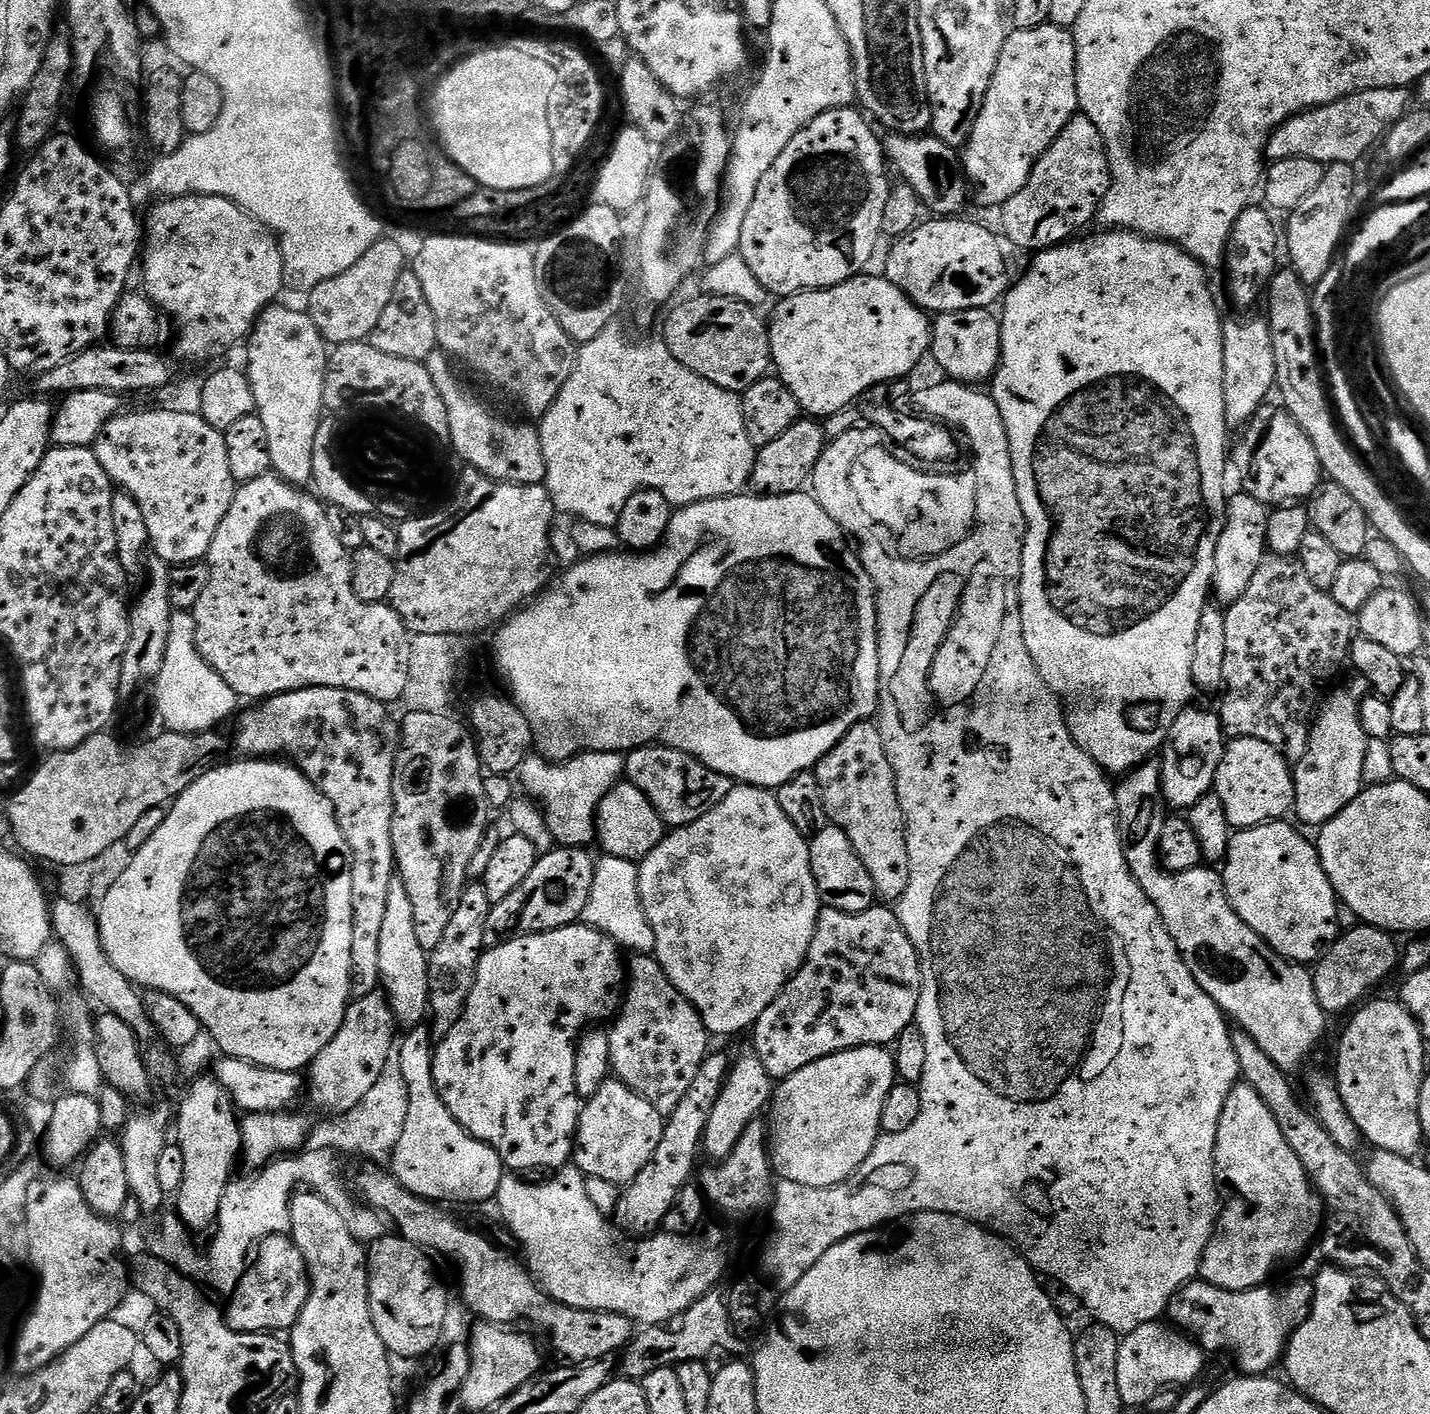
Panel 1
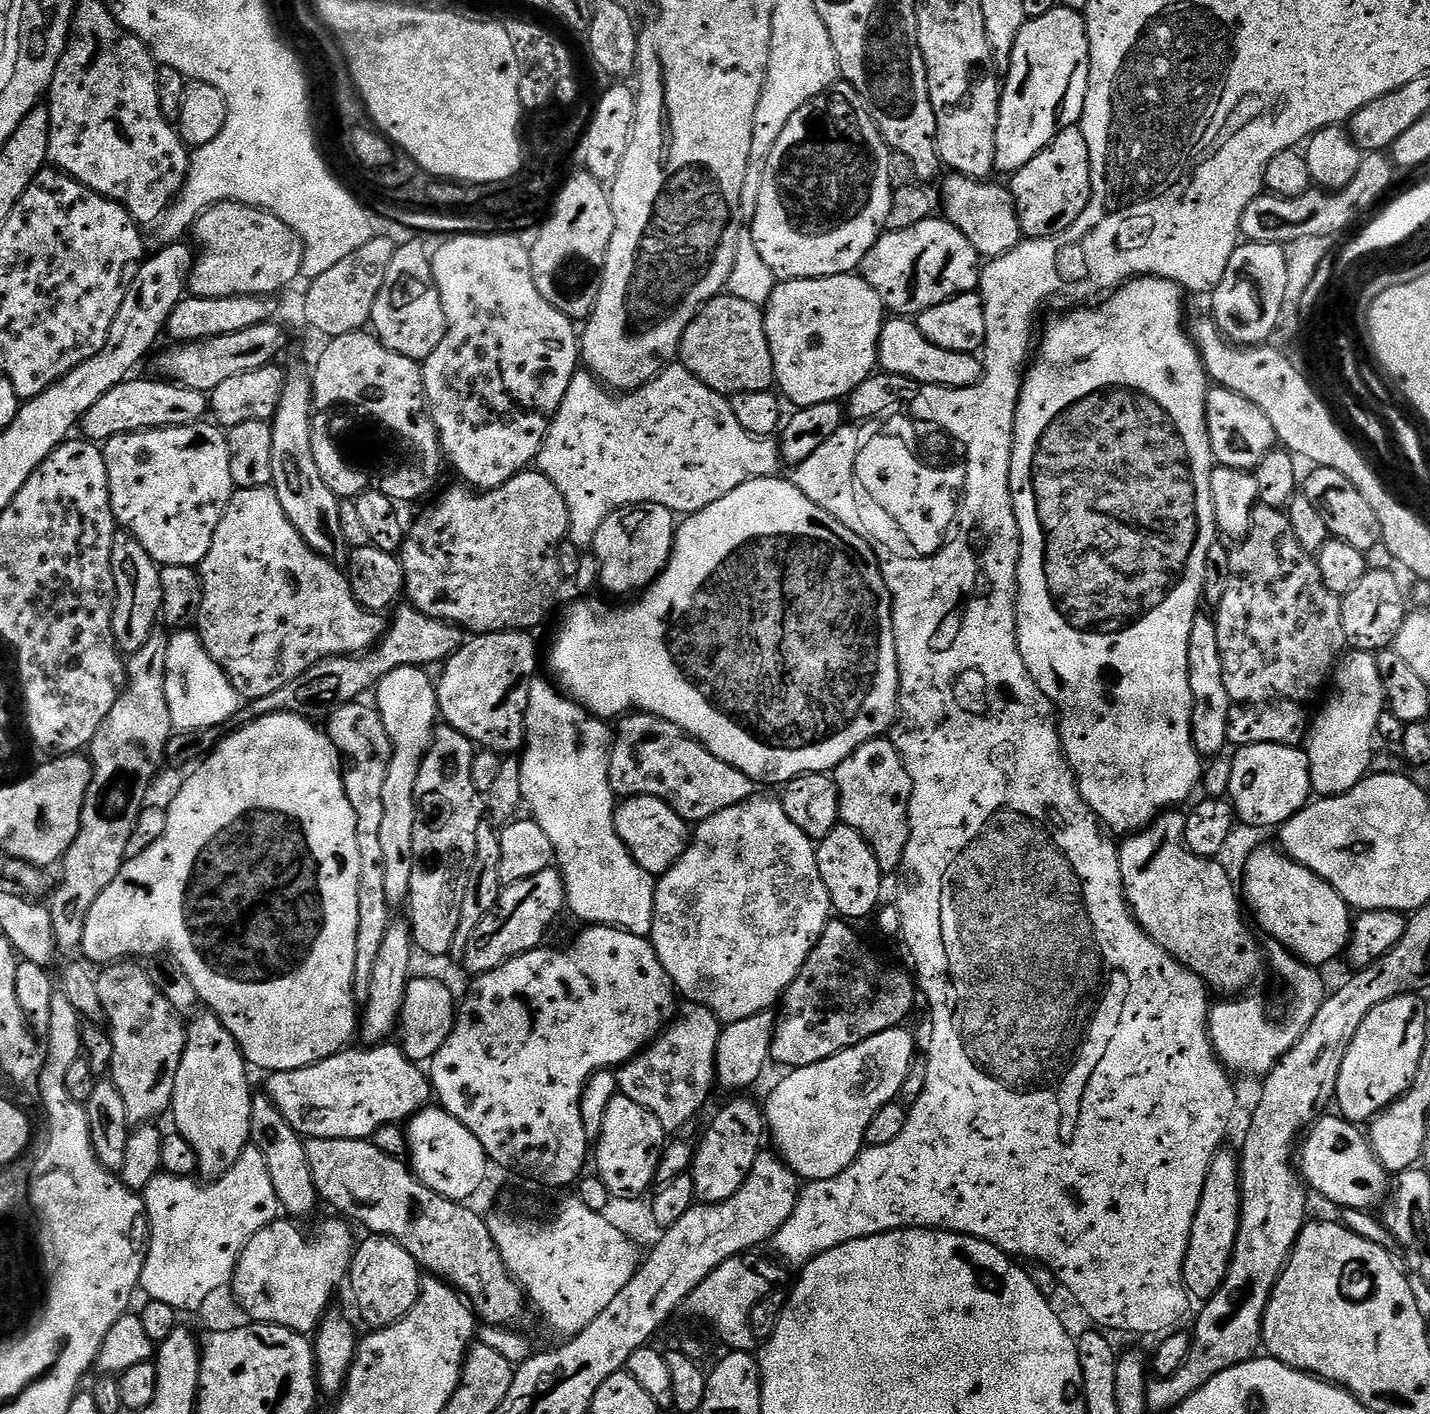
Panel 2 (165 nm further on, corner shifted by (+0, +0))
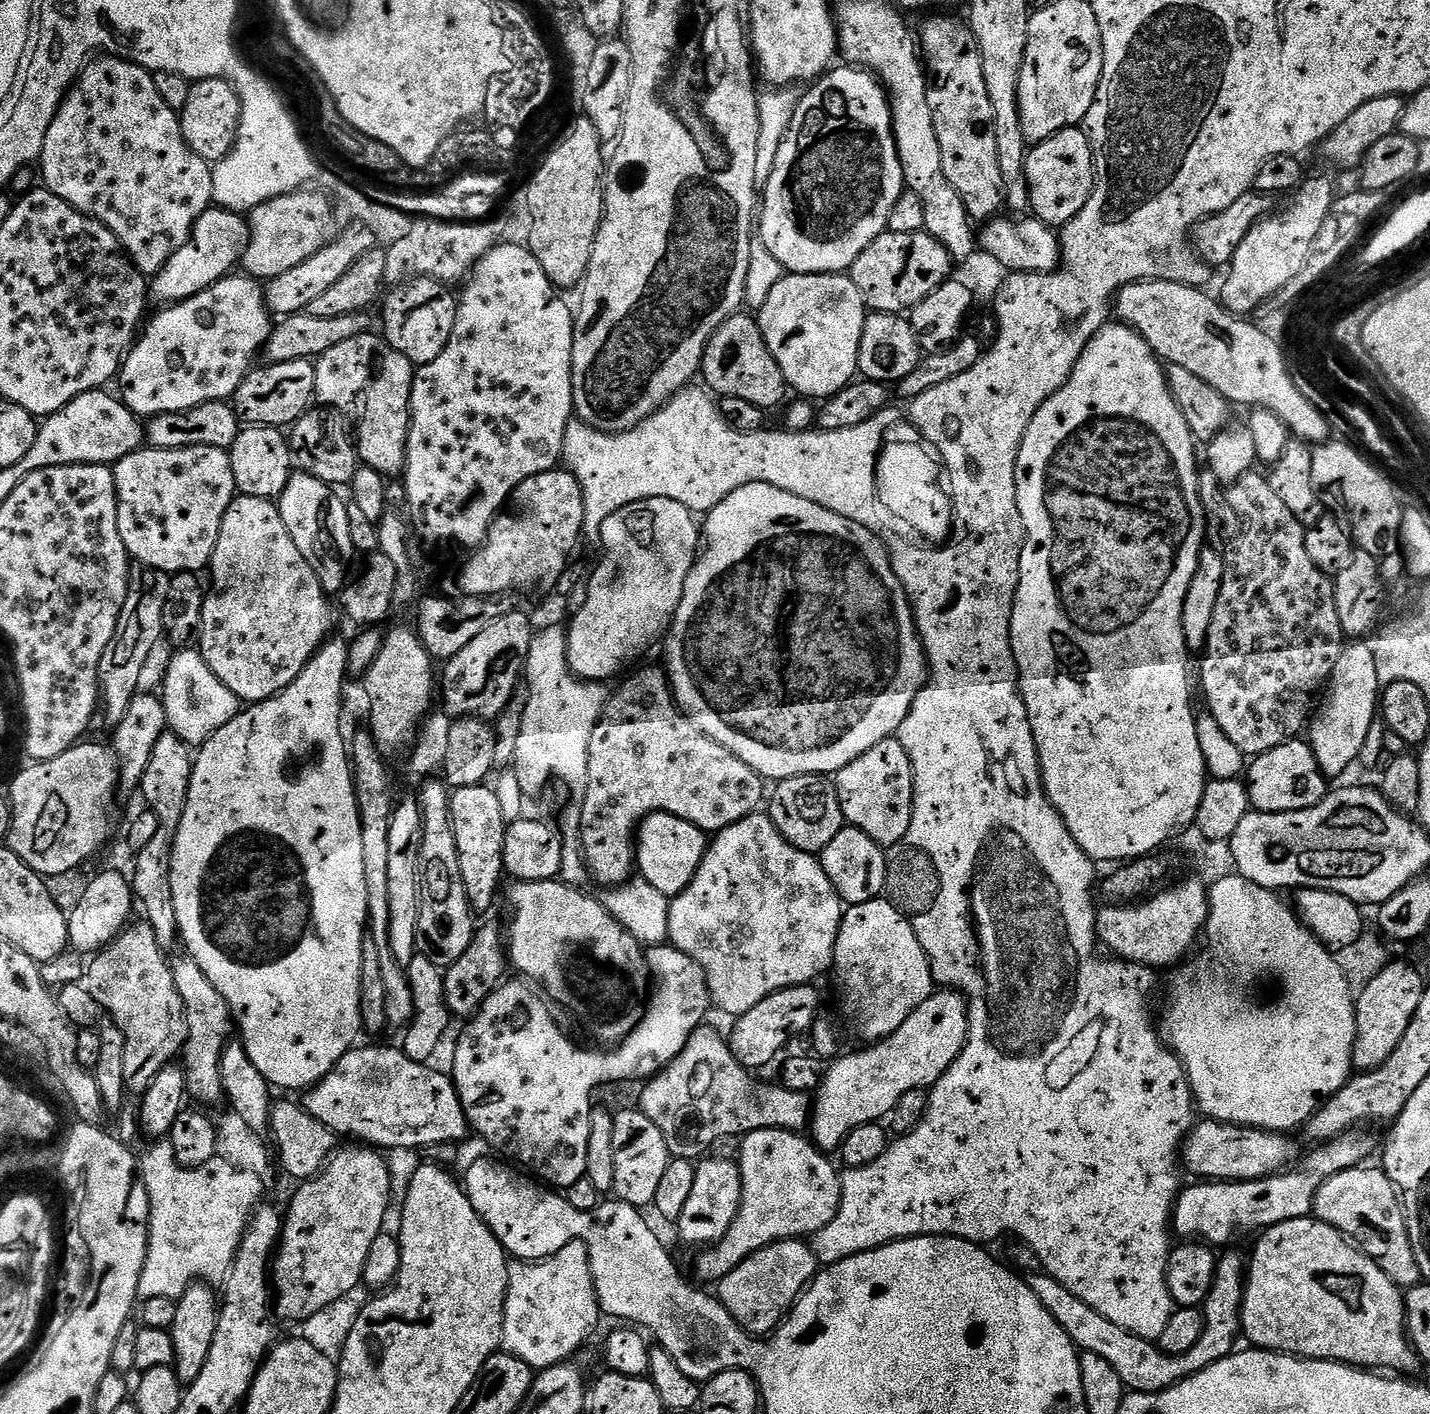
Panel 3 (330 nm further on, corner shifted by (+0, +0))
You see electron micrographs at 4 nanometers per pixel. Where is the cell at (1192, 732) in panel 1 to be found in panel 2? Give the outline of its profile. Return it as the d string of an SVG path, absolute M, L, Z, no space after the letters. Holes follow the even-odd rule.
M1197 615L1190 630L1188 647L1188 677L1192 691L1192 745L1204 758L1216 758L1228 744L1228 711L1230 698L1222 678L1222 662L1218 650L1216 621L1211 615ZM1208 756L1208 757L1207 757Z

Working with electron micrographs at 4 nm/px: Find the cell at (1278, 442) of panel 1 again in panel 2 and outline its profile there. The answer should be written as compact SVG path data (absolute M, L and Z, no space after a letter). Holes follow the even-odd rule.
M1219 386L1209 387L1208 390L1206 426L1210 434L1212 459L1222 468L1255 470L1265 454L1273 451L1278 444L1270 418L1266 418L1266 414L1262 414L1254 402L1242 398L1242 394Z

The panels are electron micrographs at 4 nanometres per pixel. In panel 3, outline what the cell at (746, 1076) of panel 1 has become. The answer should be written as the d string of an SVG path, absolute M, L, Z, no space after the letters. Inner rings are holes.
M711 1156L696 1164L694 1186L678 1221L680 1236L688 1244L711 1246L723 1240L740 1209L742 1178L739 1163L735 1159L727 1160L724 1156Z

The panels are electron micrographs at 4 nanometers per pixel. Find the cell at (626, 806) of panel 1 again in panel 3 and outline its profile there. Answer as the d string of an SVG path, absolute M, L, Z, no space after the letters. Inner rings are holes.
M650 814L636 830L634 864L638 869L639 879L650 882L650 886L654 886L654 890L658 890L663 896L671 898L682 894L682 890L690 886L709 843L709 837L701 828L674 814Z

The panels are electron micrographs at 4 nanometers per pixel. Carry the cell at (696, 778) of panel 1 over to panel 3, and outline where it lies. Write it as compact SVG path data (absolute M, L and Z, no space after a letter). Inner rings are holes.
M663 667L644 668L641 672L634 673L617 692L613 691L609 695L608 703L604 705L604 712L600 715L600 720L590 734L586 790L582 793L579 805L580 847L591 879L593 881L596 879L598 883L604 884L603 886L619 886L628 883L630 879L628 871L633 871L634 857L636 855L636 830L650 814L655 812L674 814L678 818L698 826L706 834L715 834L721 832L726 826L734 826L734 822L742 822L742 818L746 818L751 812L757 811L761 807L760 803L763 800L765 803L766 788L764 792L764 784L766 785L765 777L758 775L750 766L746 766L746 762L742 762L742 758L730 754L730 750L726 750L726 746L718 746L718 742L714 742L714 738L710 738L705 732L698 730L696 723L681 712L680 706L677 704L668 683L668 673Z

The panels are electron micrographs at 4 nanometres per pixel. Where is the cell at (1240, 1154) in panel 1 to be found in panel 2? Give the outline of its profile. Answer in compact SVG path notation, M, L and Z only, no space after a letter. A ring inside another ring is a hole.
M1217 1152L1204 1179L1202 1198L1198 1202L1198 1214L1194 1214L1194 1226L1190 1234L1190 1246L1186 1250L1184 1284L1197 1301L1203 1302L1219 1290L1232 1261L1236 1235L1240 1229L1240 1165L1237 1153Z

